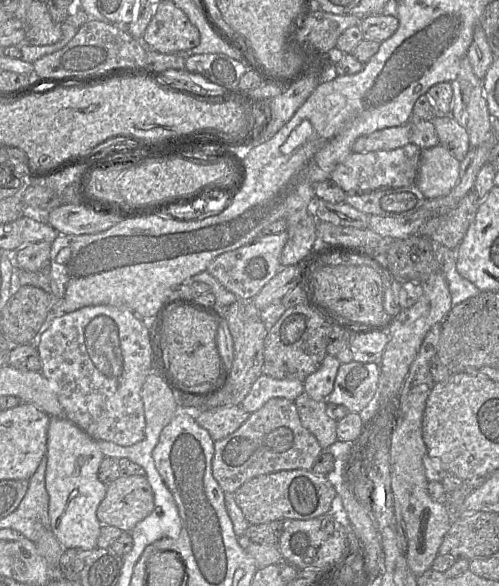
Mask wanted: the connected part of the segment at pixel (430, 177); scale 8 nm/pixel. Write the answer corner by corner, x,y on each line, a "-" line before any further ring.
440,143
422,150
415,185
426,199
446,196
456,186
460,161

